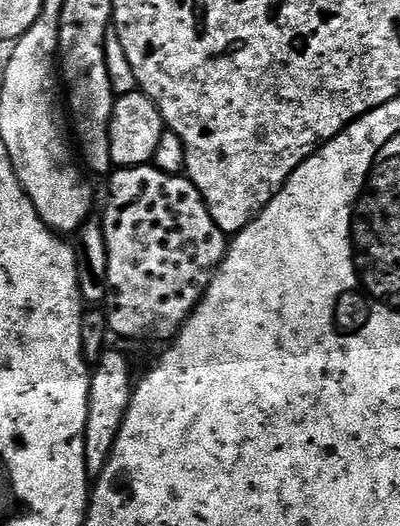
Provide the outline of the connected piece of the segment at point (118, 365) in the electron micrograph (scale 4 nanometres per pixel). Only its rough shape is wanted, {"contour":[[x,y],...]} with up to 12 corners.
{"contour":[[107,348],[91,374],[86,467],[112,455],[134,390],[130,365]]}

